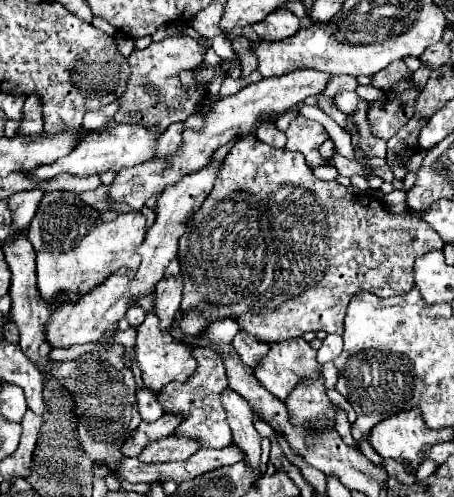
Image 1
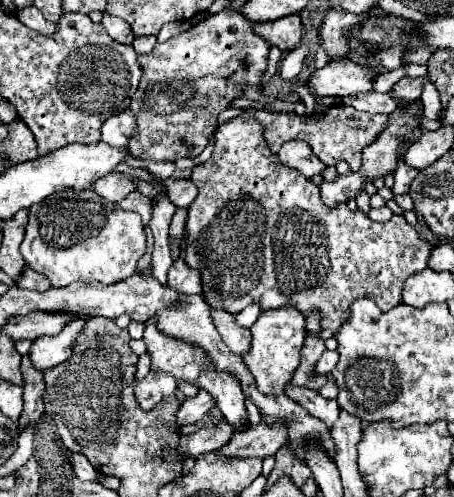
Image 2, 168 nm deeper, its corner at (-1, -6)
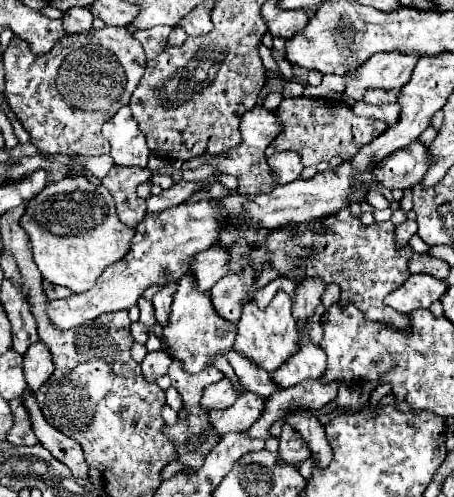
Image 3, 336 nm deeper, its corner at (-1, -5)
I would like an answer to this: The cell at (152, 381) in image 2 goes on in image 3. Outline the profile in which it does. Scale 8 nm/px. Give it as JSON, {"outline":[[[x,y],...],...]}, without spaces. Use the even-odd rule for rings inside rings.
{"outline":[[[159,349],[155,353],[147,353],[143,359],[143,375],[147,381],[155,381],[157,377],[165,375],[169,365],[173,359],[169,359],[169,355],[165,355],[165,349]]]}

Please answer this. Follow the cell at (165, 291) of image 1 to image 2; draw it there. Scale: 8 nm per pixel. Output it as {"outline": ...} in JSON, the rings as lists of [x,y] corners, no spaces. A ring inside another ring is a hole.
{"outline":[[[183,260],[173,262],[171,270],[169,270],[169,280],[167,280],[169,288],[175,288],[181,294],[195,294],[201,292],[201,280],[199,280],[199,272],[191,270]]]}

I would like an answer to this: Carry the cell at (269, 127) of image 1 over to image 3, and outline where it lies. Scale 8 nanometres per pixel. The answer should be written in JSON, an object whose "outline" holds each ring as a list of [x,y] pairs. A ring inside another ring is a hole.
{"outline":[[[285,99],[275,113],[283,121],[283,133],[265,149],[265,155],[269,157],[277,151],[295,151],[301,155],[305,167],[329,161],[335,155],[339,155],[343,161],[353,159],[353,155],[357,155],[357,151],[365,143],[371,143],[377,135],[381,135],[387,129],[383,121],[357,117],[353,109],[339,99]]]}

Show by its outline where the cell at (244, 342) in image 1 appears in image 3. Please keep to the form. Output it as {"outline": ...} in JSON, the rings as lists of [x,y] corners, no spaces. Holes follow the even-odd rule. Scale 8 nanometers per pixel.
{"outline":[[[245,267],[245,271],[237,273],[237,275],[225,275],[221,281],[217,281],[211,289],[211,301],[215,311],[231,321],[237,323],[243,311],[243,299],[247,297],[247,291],[251,289],[255,279],[255,271],[253,267]]]}

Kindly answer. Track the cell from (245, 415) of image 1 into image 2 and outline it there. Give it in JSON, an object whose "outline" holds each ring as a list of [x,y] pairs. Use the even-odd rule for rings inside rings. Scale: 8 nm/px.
{"outline":[[[147,320],[145,322],[143,340],[147,344],[147,352],[151,354],[151,370],[153,372],[167,372],[177,382],[183,380],[183,382],[189,382],[189,384],[197,384],[197,388],[203,388],[209,394],[213,394],[215,406],[223,412],[225,420],[229,424],[233,424],[235,432],[241,432],[241,428],[247,428],[249,426],[249,416],[247,416],[247,408],[245,408],[245,394],[241,392],[239,380],[235,376],[231,376],[231,374],[215,372],[213,366],[211,366],[209,356],[201,348],[197,348],[193,344],[185,344],[181,340],[173,340],[173,338],[161,336],[157,332],[157,326],[155,326],[153,320]]]}

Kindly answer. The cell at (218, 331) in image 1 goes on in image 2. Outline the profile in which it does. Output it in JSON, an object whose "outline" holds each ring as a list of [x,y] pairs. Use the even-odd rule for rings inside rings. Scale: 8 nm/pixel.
{"outline":[[[257,304],[247,306],[247,308],[237,316],[237,324],[241,324],[241,328],[249,328],[249,326],[257,320],[259,314],[261,314],[261,308],[259,308]]]}

